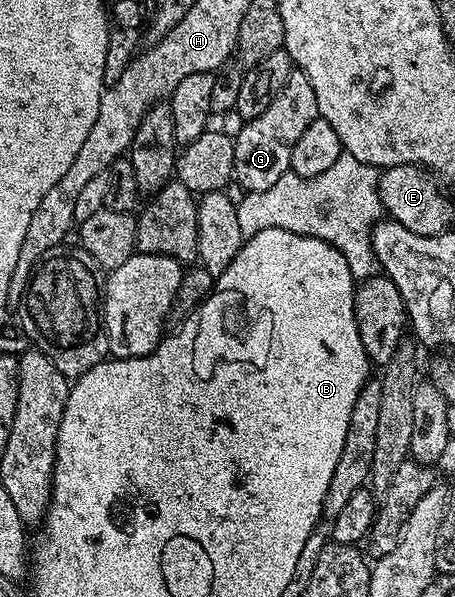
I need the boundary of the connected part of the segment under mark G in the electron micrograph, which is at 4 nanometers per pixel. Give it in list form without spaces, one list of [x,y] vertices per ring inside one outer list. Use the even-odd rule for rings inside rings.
[[[300,71],[294,73],[284,82],[284,90],[276,94],[276,98],[268,105],[268,110],[260,114],[260,118],[252,118],[245,121],[240,134],[234,137],[234,180],[242,187],[243,193],[263,192],[276,186],[285,172],[290,171],[290,159],[292,158],[292,146],[296,146],[300,134],[312,126],[314,120],[319,119],[318,107],[316,106],[316,94],[312,90],[312,82]]]

